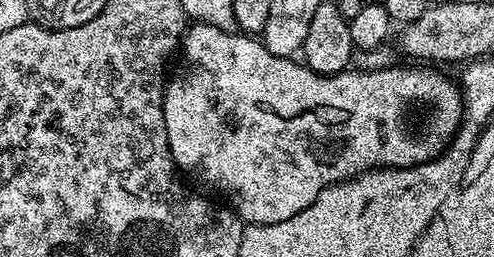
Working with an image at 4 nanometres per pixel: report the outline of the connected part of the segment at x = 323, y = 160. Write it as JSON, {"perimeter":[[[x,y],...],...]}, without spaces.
{"perimeter":[[[194,22],[185,32],[183,55],[190,63],[189,71],[168,80],[165,85],[165,124],[167,125],[167,141],[169,152],[173,154],[173,162],[182,172],[190,171],[197,179],[202,179],[209,187],[214,187],[221,195],[226,195],[228,206],[236,211],[242,223],[260,225],[262,223],[278,223],[287,221],[287,217],[295,217],[295,213],[303,213],[323,193],[325,187],[342,183],[344,179],[353,179],[364,171],[379,167],[417,167],[436,159],[453,141],[457,130],[461,128],[461,118],[465,115],[465,105],[461,98],[461,88],[445,75],[429,65],[411,65],[415,67],[378,67],[376,71],[364,69],[346,69],[338,75],[320,75],[304,62],[292,58],[280,59],[265,48],[260,38],[250,37],[236,30],[224,31],[215,25]]]}

